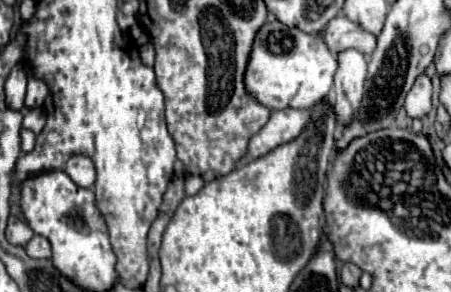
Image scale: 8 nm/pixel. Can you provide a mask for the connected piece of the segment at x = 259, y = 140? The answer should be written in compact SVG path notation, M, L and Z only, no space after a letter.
M280 109L272 111L270 121L250 139L248 159L258 159L268 151L296 139L310 123L310 111Z

